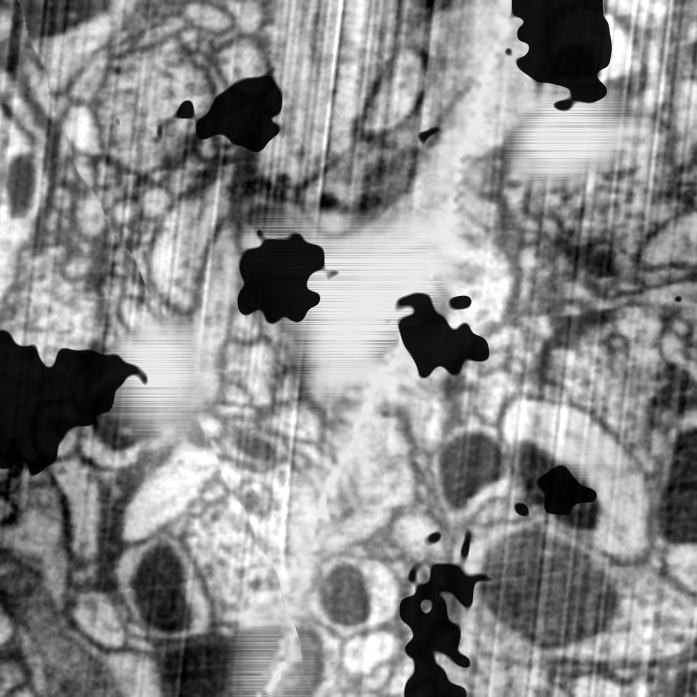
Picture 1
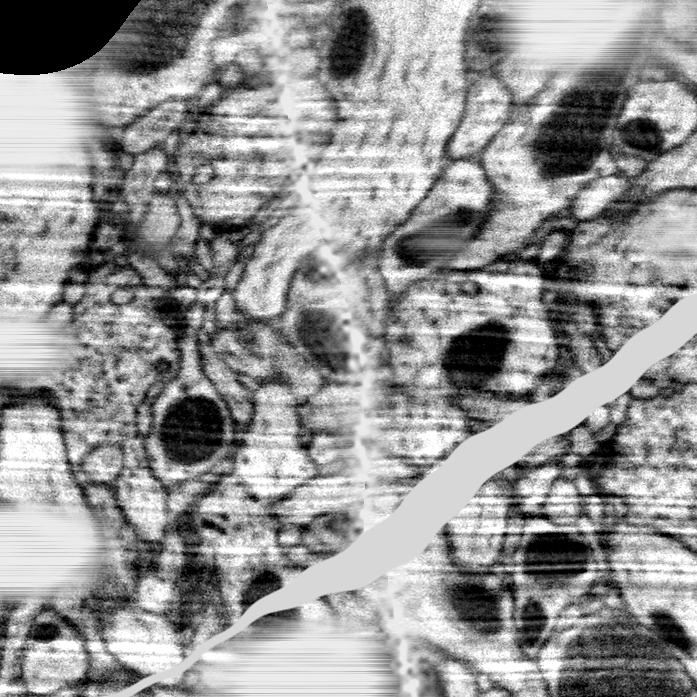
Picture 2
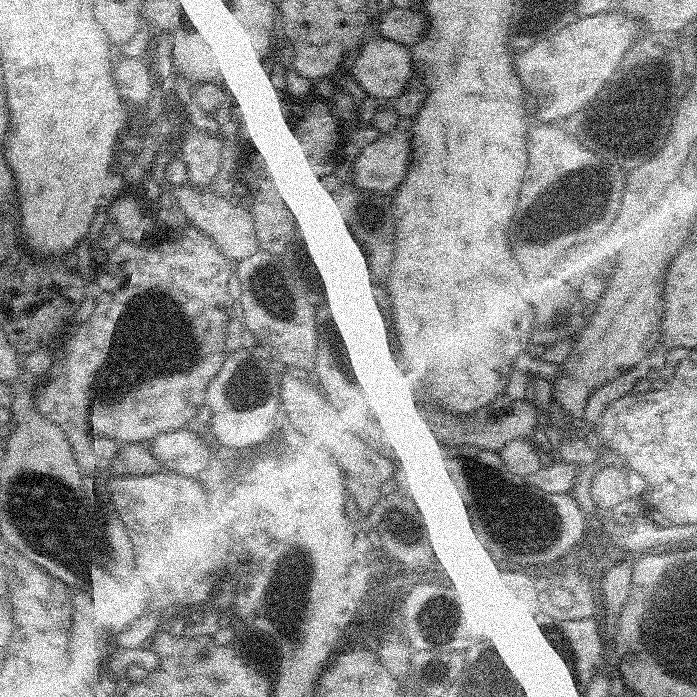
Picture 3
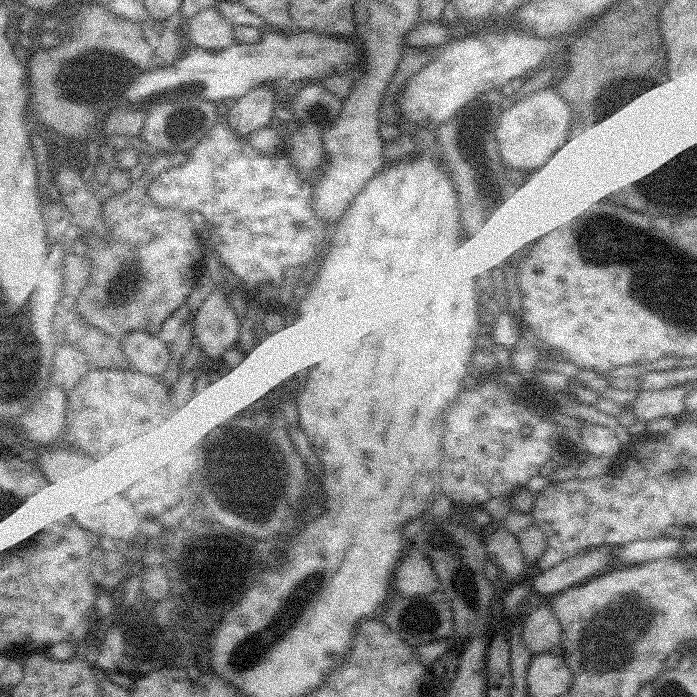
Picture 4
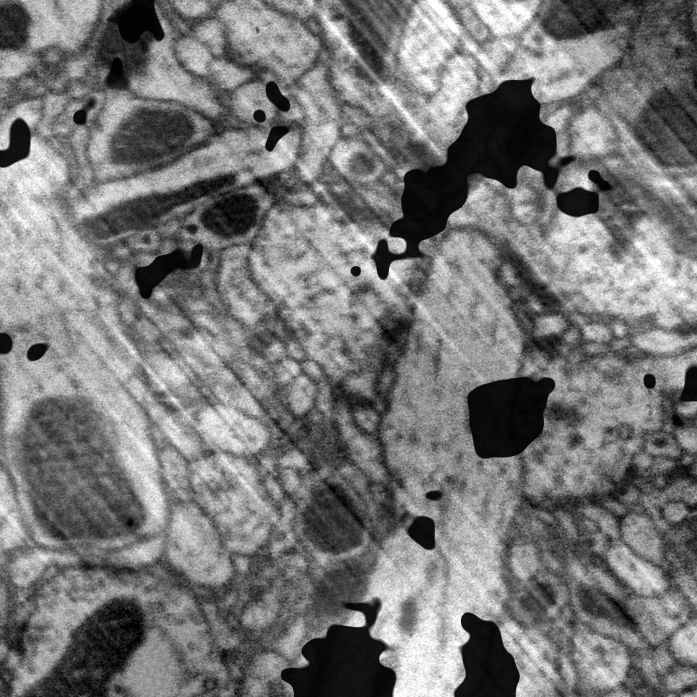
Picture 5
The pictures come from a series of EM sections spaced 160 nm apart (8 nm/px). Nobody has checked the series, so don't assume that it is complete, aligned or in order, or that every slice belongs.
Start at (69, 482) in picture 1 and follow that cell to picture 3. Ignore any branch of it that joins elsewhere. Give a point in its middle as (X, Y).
(183, 453)

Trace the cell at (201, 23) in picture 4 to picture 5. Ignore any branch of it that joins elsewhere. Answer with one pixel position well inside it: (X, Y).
(256, 103)

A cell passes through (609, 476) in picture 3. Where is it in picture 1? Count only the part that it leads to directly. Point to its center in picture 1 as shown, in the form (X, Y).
(491, 392)

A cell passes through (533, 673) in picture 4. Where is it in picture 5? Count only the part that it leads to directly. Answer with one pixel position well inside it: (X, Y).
(693, 645)

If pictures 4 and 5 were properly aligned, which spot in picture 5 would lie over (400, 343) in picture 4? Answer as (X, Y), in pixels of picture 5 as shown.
(457, 353)

